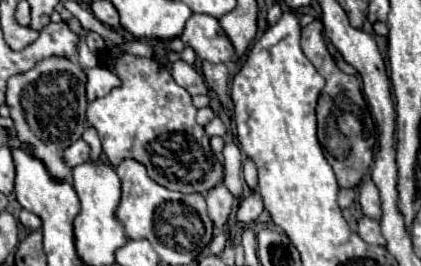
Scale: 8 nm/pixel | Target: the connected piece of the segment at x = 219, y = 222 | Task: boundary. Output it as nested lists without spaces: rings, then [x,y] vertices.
[[[224,184],[214,186],[214,190],[210,190],[210,194],[206,194],[208,214],[214,220],[214,226],[222,228],[226,224],[228,214],[232,210],[232,200],[234,200],[234,196],[230,194],[230,190]]]

